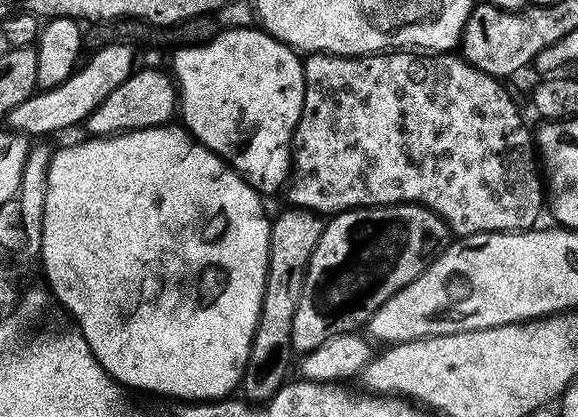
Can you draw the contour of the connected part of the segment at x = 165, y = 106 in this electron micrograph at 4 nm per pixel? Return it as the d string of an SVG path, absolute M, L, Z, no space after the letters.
M144 68L133 71L121 84L92 111L86 121L87 135L114 136L122 132L133 132L139 128L162 128L178 112L178 88L173 77L167 71L159 72L156 68Z

